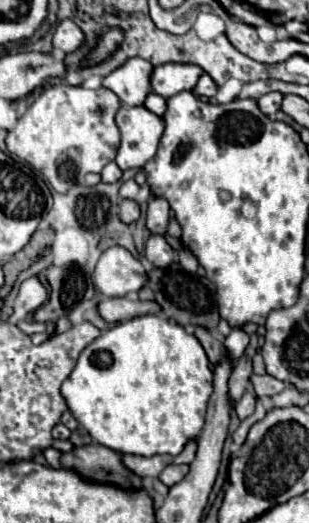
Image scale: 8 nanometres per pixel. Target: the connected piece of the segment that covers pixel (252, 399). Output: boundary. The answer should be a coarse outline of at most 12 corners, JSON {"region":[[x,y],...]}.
{"region":[[244,393],[236,403],[236,413],[246,419],[254,413],[256,395]]}

